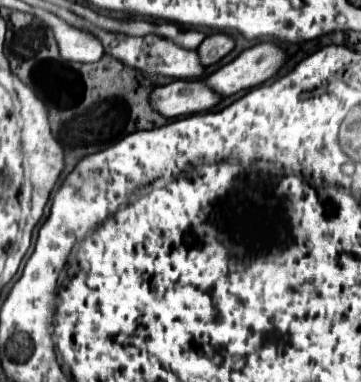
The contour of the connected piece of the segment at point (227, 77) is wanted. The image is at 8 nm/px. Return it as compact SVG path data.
M262 41L250 49L244 49L234 61L208 75L204 81L224 97L242 89L256 87L272 79L286 63L286 51L276 43Z

